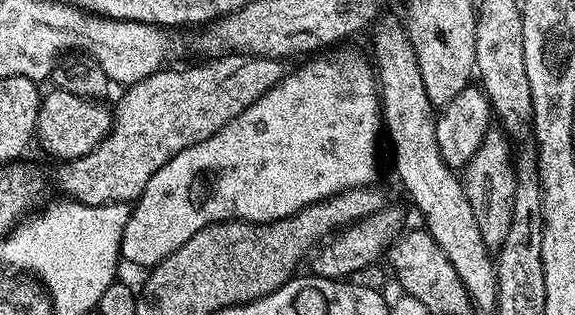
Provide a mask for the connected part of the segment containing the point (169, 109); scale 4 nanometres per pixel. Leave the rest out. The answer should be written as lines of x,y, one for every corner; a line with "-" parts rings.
221,54
213,60
210,64
197,64
194,68
181,68
178,72
169,72
170,70
162,70
151,74
147,78
143,78
135,82
134,84
128,85
124,89
125,92
121,96
121,101
118,102
117,108
112,109
113,113
113,124
109,127
109,132
101,139
101,143
93,147
90,152
83,154
70,160
68,162
62,163
60,165
61,169
57,172
57,184
62,188
62,193
68,194
72,199
77,200
80,204
86,206
100,206
103,204
116,204
118,202
133,202
136,201
137,197
141,195
141,192
147,186
147,182
151,178
151,174
155,174
155,170
159,170
164,166
164,164
171,159
175,154
179,154
185,148
190,148
195,146
199,142
203,142
207,138
214,136
219,129
224,126
227,122
234,119
243,112
247,110
247,106
251,106
256,100
261,97
267,90
274,87
281,81
283,75
283,67
281,68
282,61
280,59
274,58
272,56
246,56
244,54

